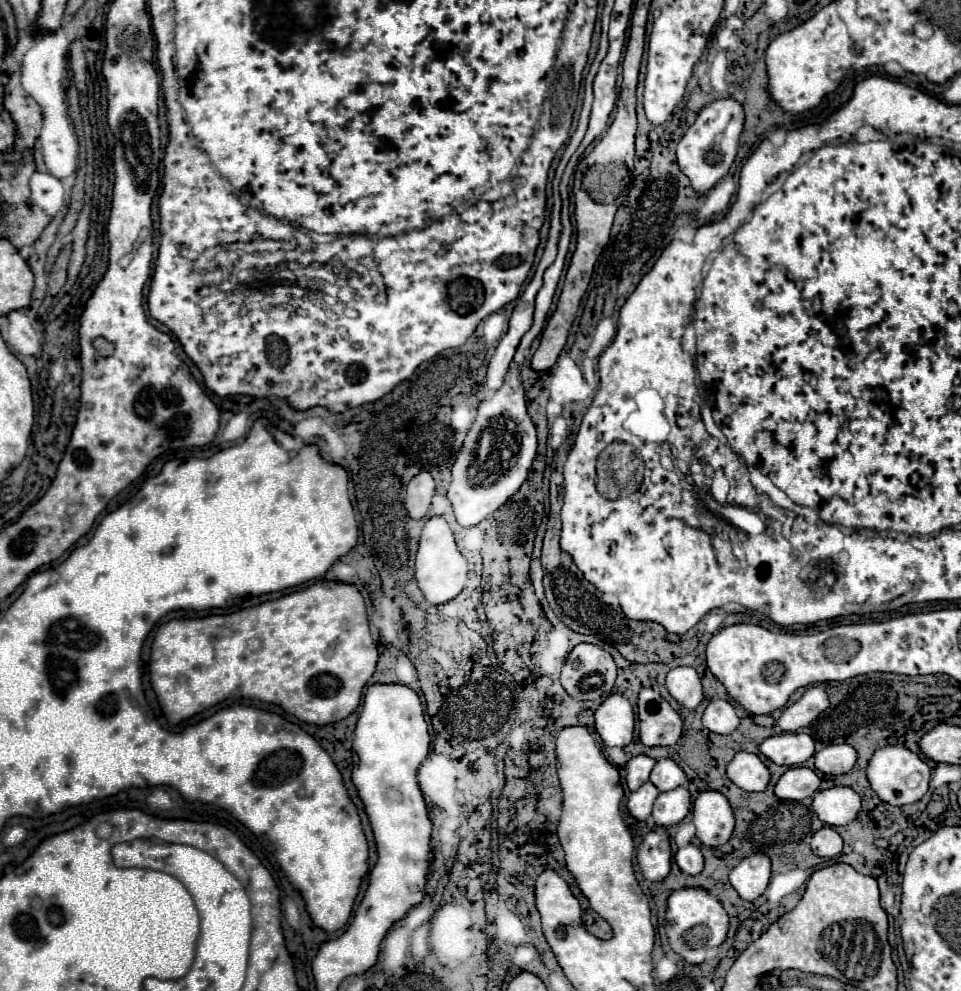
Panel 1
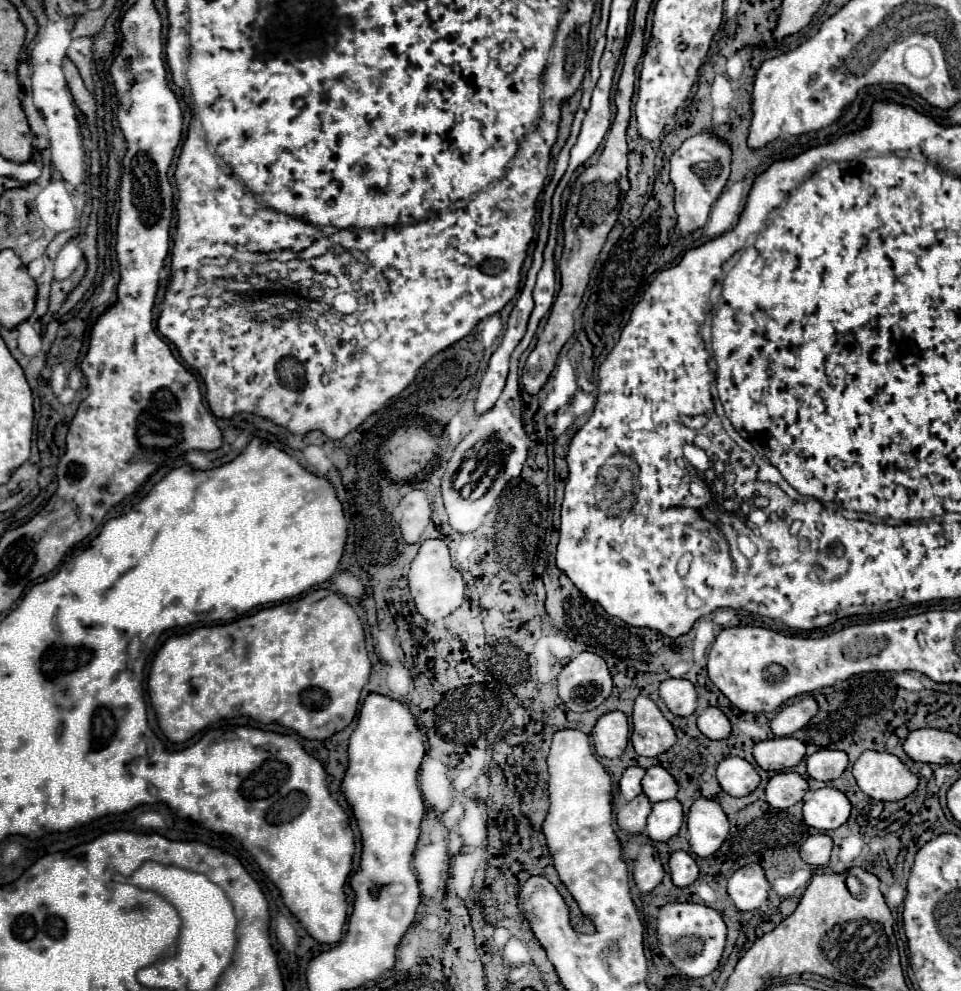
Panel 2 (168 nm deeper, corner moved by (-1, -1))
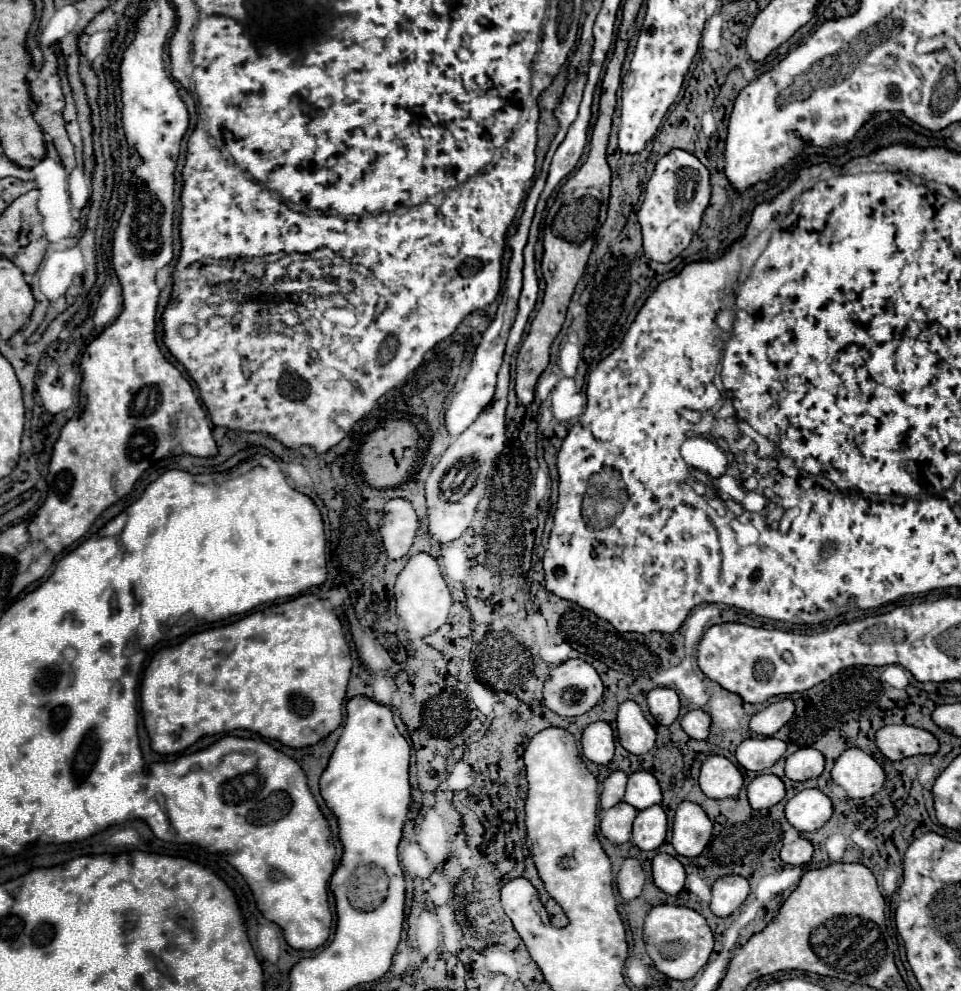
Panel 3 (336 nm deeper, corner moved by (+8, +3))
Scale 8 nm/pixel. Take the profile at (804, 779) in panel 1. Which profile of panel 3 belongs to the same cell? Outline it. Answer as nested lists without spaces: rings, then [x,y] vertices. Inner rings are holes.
[[[758,775],[748,785],[748,801],[754,809],[768,809],[786,795],[782,779],[776,775]]]

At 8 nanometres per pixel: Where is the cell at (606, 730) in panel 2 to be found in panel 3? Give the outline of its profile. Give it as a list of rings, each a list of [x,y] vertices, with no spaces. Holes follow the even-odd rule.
[[[590,723],[582,733],[582,755],[592,763],[606,765],[614,755],[614,737],[608,723]]]

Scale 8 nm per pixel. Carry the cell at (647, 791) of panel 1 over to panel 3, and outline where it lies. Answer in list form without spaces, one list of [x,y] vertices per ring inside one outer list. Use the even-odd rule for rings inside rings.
[[[620,801],[618,805],[604,811],[602,821],[600,821],[600,833],[610,843],[622,845],[622,843],[630,841],[630,831],[632,831],[632,823],[634,823],[636,813],[638,811],[632,805],[626,805],[624,801]]]

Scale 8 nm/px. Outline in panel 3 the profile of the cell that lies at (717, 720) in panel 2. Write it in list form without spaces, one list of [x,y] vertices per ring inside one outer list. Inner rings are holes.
[[[694,709],[682,717],[680,725],[686,731],[686,735],[690,735],[692,739],[704,741],[708,737],[708,729],[710,729],[710,715],[704,713],[702,709]]]

